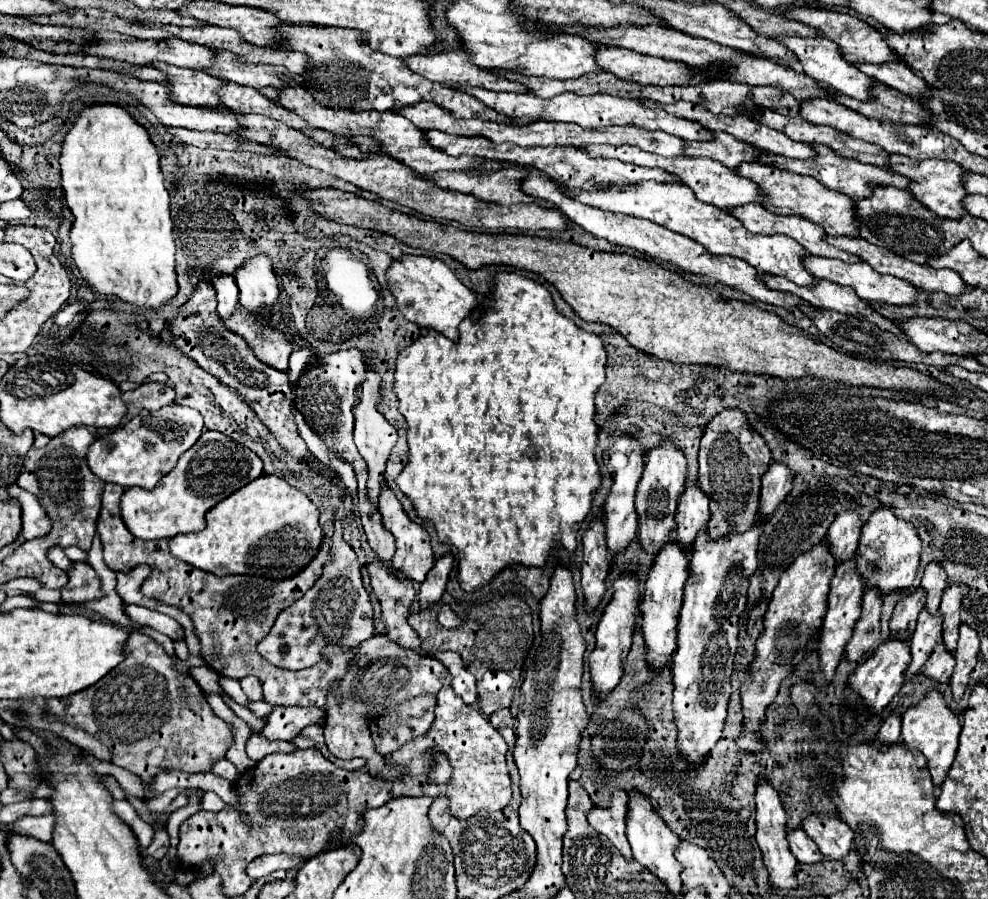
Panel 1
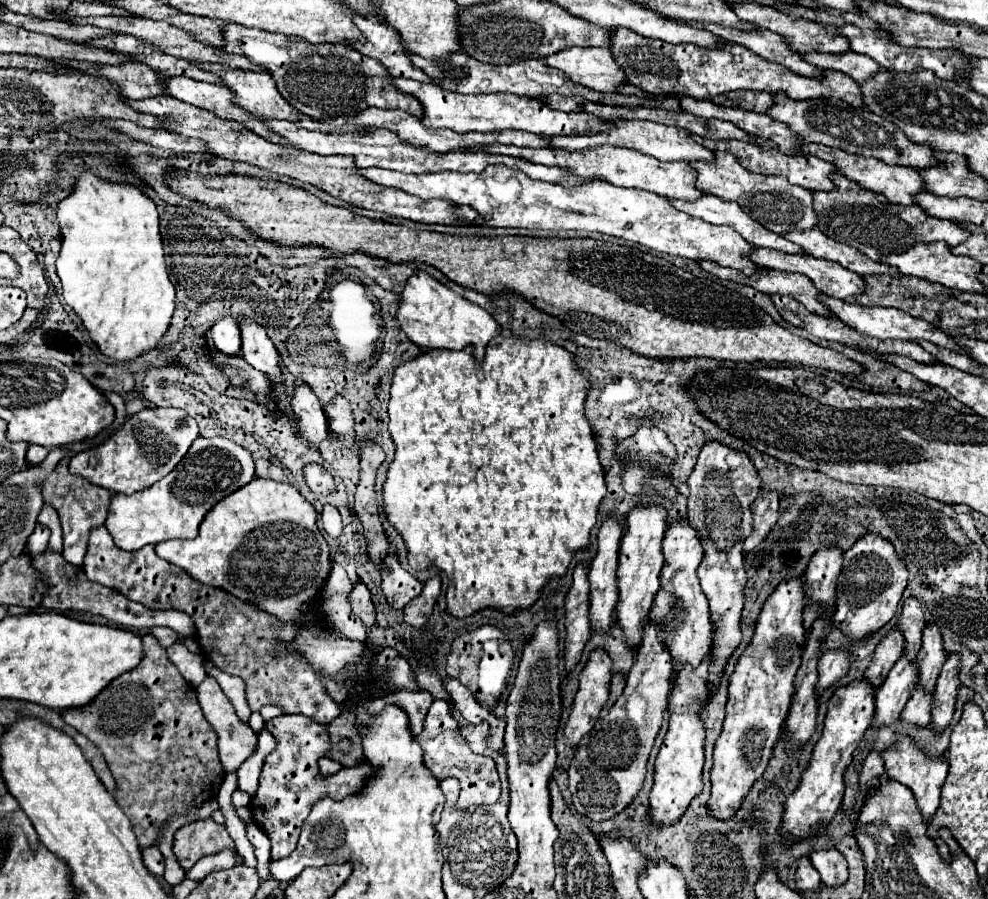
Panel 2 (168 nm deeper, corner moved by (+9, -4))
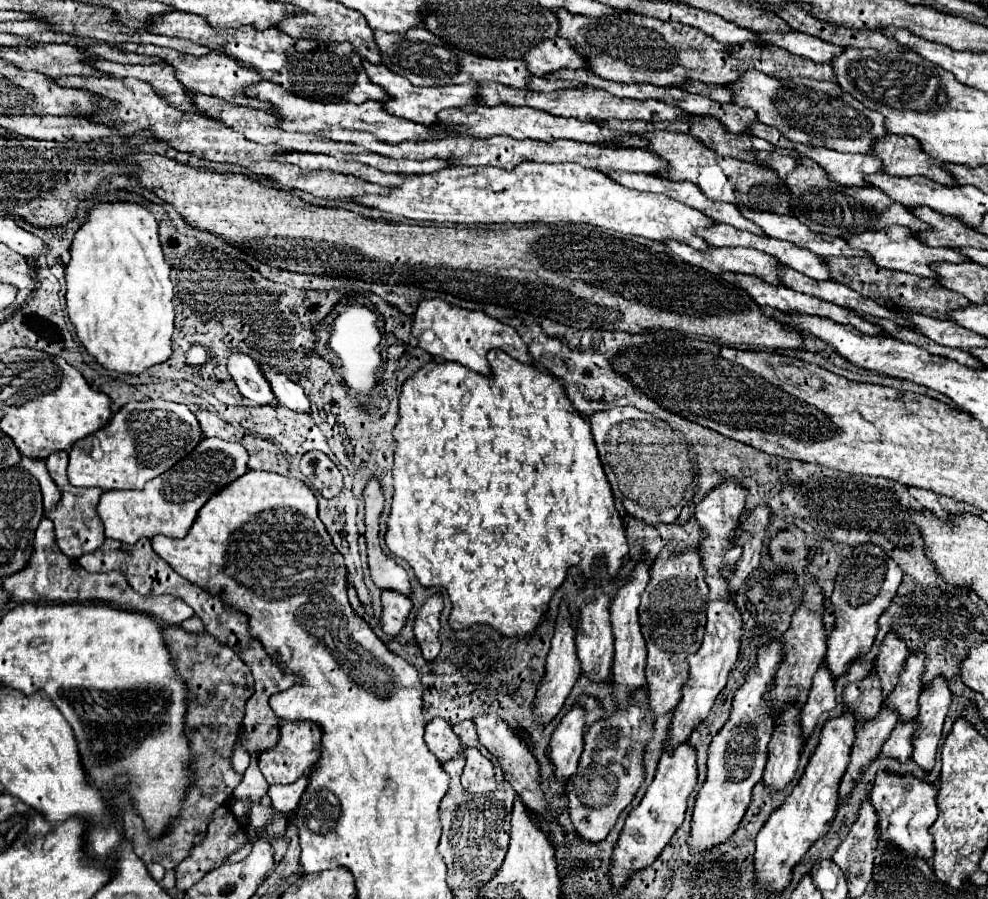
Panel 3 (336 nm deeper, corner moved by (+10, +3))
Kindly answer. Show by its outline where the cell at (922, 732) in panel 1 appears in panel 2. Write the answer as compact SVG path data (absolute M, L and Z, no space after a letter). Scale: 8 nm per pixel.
M900 736L900 742L892 750L886 750L882 754L882 760L884 760L884 768L886 768L886 778L896 780L896 782L900 782L912 790L916 804L918 804L918 810L924 816L924 820L928 822L940 806L940 788L942 788L944 778L948 774L946 760L926 756L908 736Z

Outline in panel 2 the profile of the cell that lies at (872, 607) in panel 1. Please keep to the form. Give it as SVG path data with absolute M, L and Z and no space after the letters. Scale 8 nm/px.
M828 650L822 654L822 660L818 662L818 686L816 694L822 696L832 684L836 684L840 678L848 674L850 666L850 654L846 650Z

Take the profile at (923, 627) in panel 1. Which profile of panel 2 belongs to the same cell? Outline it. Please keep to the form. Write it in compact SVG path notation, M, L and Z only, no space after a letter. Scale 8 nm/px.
M902 654L902 660L898 660L898 664L894 664L894 668L890 670L886 684L882 684L882 688L878 688L876 692L876 712L872 718L872 728L890 726L900 718L900 712L912 696L914 684L918 680L916 672L916 662L908 662L906 654Z

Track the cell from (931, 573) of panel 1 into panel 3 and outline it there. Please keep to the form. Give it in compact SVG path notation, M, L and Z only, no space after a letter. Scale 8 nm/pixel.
M889 633L889 637L885 637L877 663L875 663L875 671L881 677L881 685L883 685L883 697L887 697L889 691L893 691L893 687L899 681L899 673L905 665L909 651L905 649L905 641L901 641L901 637L897 637L897 633Z

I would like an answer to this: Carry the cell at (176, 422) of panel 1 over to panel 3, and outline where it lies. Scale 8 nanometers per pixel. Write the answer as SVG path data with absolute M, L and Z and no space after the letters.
M163 399L127 403L105 427L73 445L67 467L69 483L75 487L101 487L103 491L141 489L149 479L159 477L191 453L199 441L201 427L183 403Z

